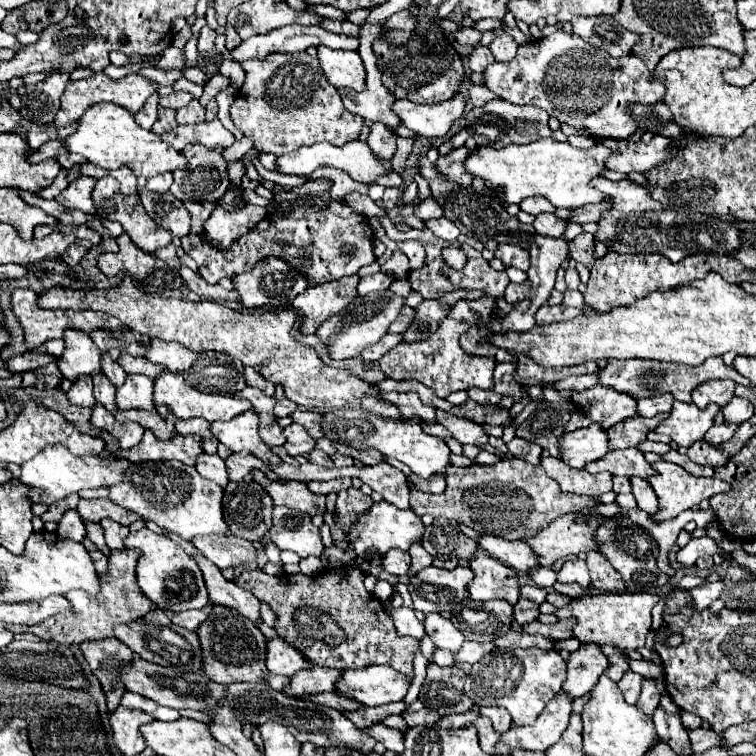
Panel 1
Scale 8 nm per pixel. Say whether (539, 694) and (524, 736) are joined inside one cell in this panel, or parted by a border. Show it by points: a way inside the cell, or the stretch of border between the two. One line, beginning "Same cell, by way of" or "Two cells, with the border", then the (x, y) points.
Two cells, with the border (513, 726), (531, 725), (536, 721), (542, 709), (548, 704), (548, 701), (551, 701), (552, 697), (555, 697), (556, 693), (562, 690)

